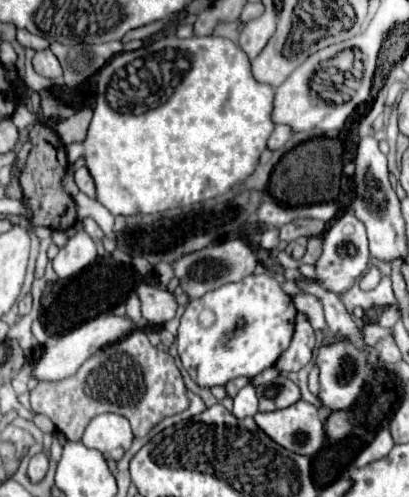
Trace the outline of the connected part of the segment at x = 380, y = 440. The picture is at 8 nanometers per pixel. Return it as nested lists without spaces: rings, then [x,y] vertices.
[[[381,429],[377,435],[375,435],[375,439],[373,439],[373,443],[355,459],[355,465],[357,467],[363,467],[363,465],[367,465],[367,463],[371,463],[371,461],[377,461],[377,459],[381,459],[381,457],[385,457],[391,449],[393,449],[393,437],[391,437],[391,433],[389,433],[389,429]]]

